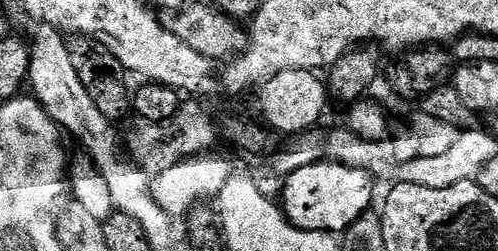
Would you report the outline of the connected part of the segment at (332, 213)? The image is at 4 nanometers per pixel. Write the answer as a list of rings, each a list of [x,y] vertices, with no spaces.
[[[314,162],[289,174],[285,182],[280,202],[290,221],[301,230],[346,230],[353,222],[361,223],[362,213],[374,202],[375,175],[339,162]]]

